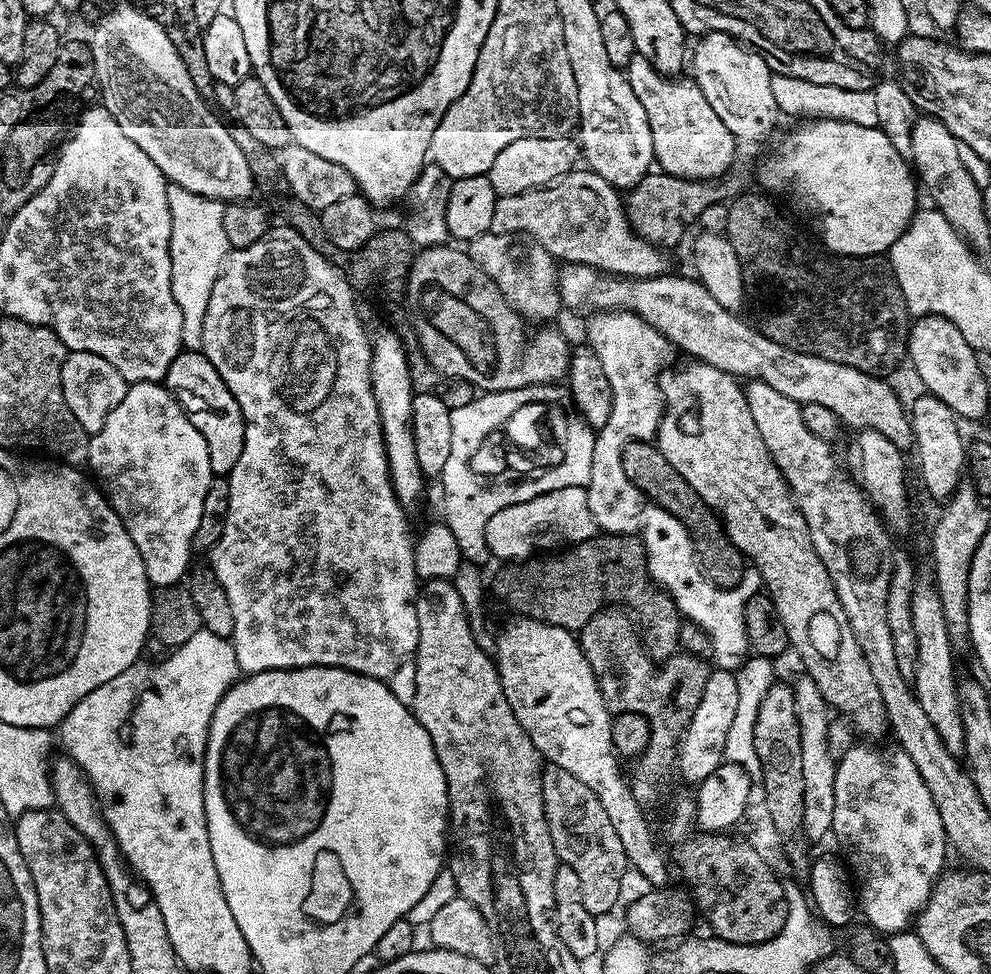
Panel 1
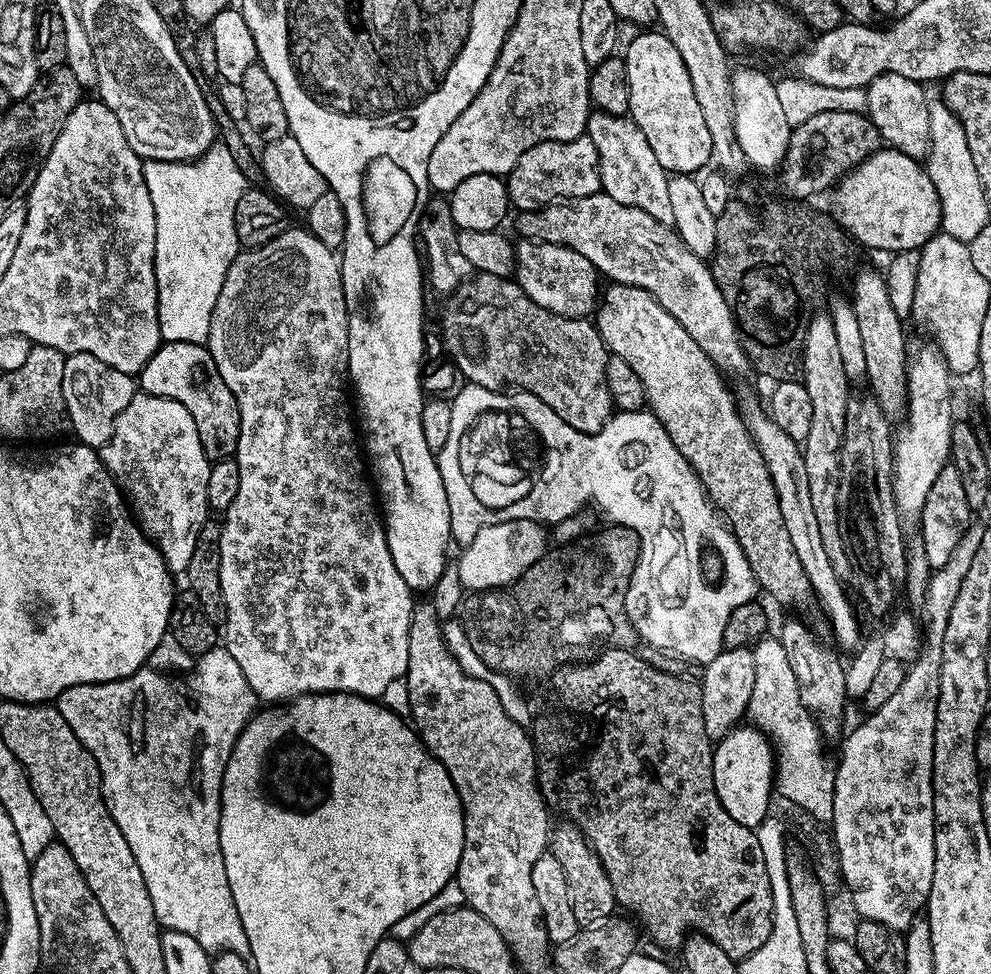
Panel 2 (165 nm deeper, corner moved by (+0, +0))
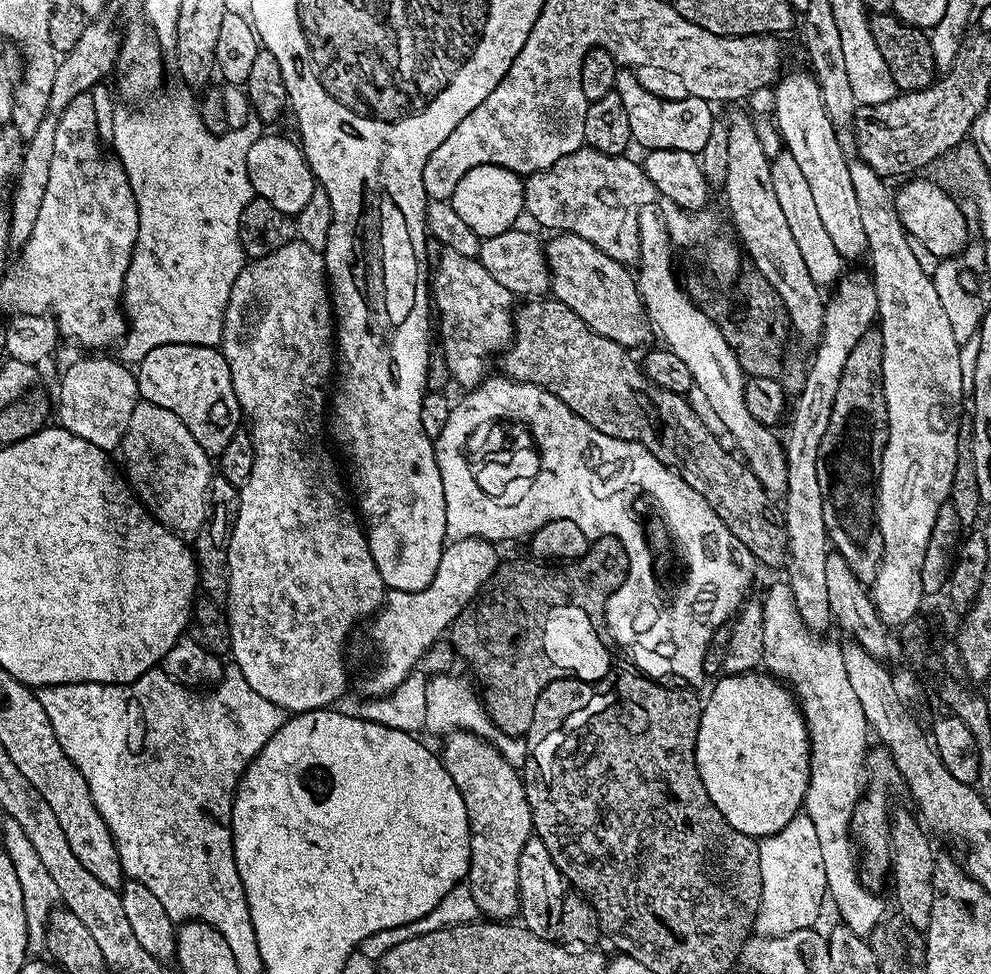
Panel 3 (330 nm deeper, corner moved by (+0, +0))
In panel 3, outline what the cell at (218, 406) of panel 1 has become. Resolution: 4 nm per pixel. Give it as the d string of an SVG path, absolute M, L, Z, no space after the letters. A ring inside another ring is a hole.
M171 344L158 346L142 358L135 369L136 385L140 391L140 400L149 400L162 410L178 414L178 418L194 434L194 442L210 458L218 458L230 438L241 431L242 409L234 394L230 378L230 366L219 347L207 348L197 344Z

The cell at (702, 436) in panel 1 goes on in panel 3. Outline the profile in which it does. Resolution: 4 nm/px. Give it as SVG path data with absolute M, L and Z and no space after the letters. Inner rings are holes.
M572 232L551 238L546 244L551 295L570 306L602 338L610 338L629 350L646 343L650 325L644 314L637 277L628 273L629 265L619 264L610 254L602 254L594 242L586 242L586 238L578 238Z

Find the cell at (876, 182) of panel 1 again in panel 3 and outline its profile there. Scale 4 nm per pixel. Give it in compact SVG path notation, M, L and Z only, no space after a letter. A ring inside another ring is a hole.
M908 178L899 189L895 189L896 209L898 218L909 237L916 244L926 246L928 256L934 258L956 258L961 255L970 241L968 235L968 220L960 209L960 204L947 192L949 189L943 183L935 184L924 178Z

